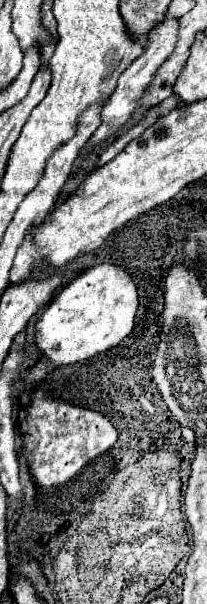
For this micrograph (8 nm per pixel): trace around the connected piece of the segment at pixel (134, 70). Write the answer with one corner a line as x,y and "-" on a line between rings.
172,17
172,19
164,19
160,25
156,25
150,33
148,33
148,39
146,39
146,45
144,45
144,53
118,77
118,87
116,91
108,97
108,101
104,103
102,107
102,123
100,127
92,133
90,141
86,143
86,147
82,149
82,155
90,155
94,153
102,143
106,143
108,139
112,139
116,133
120,133
120,129
130,121
130,117
134,115
134,111
138,109
140,105
140,99
142,95
146,93
146,89
150,87
158,67
162,67
162,63
166,63
166,59
170,59
170,55
174,53
174,47
178,43
178,19

